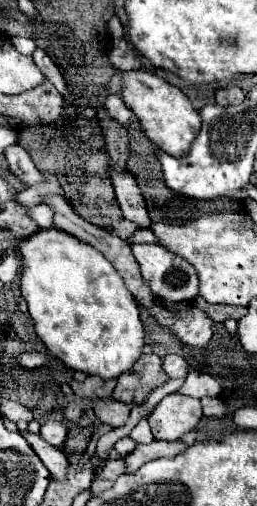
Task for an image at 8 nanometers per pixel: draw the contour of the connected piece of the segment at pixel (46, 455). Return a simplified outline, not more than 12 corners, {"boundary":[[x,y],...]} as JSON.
{"boundary":[[22,433],[52,477],[66,477],[66,457],[40,435]]}

